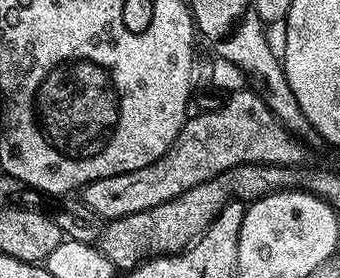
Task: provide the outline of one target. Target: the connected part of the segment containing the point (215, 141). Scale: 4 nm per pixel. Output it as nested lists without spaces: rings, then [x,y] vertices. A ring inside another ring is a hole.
[[[253,90],[231,91],[223,99],[226,100],[211,111],[191,114],[174,144],[152,165],[86,184],[80,191],[82,203],[100,220],[109,221],[164,205],[164,201],[172,201],[180,193],[245,163],[300,167],[307,162],[307,144],[297,139]]]

